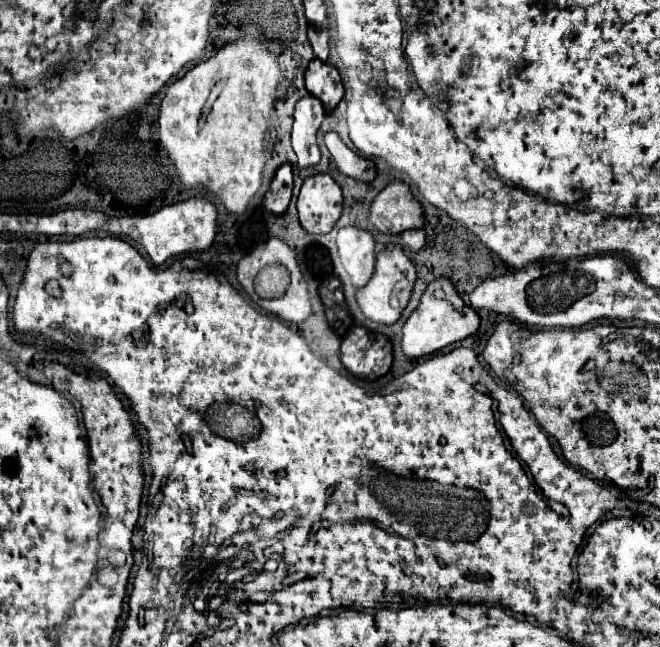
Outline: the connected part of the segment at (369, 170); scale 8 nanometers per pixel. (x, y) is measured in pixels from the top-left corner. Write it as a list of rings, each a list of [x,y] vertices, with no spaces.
[[[328,132],[324,136],[324,144],[330,150],[330,154],[332,154],[340,172],[344,172],[350,178],[362,180],[362,182],[372,182],[374,180],[374,176],[376,176],[374,162],[358,156],[356,152],[352,152],[336,132]]]

